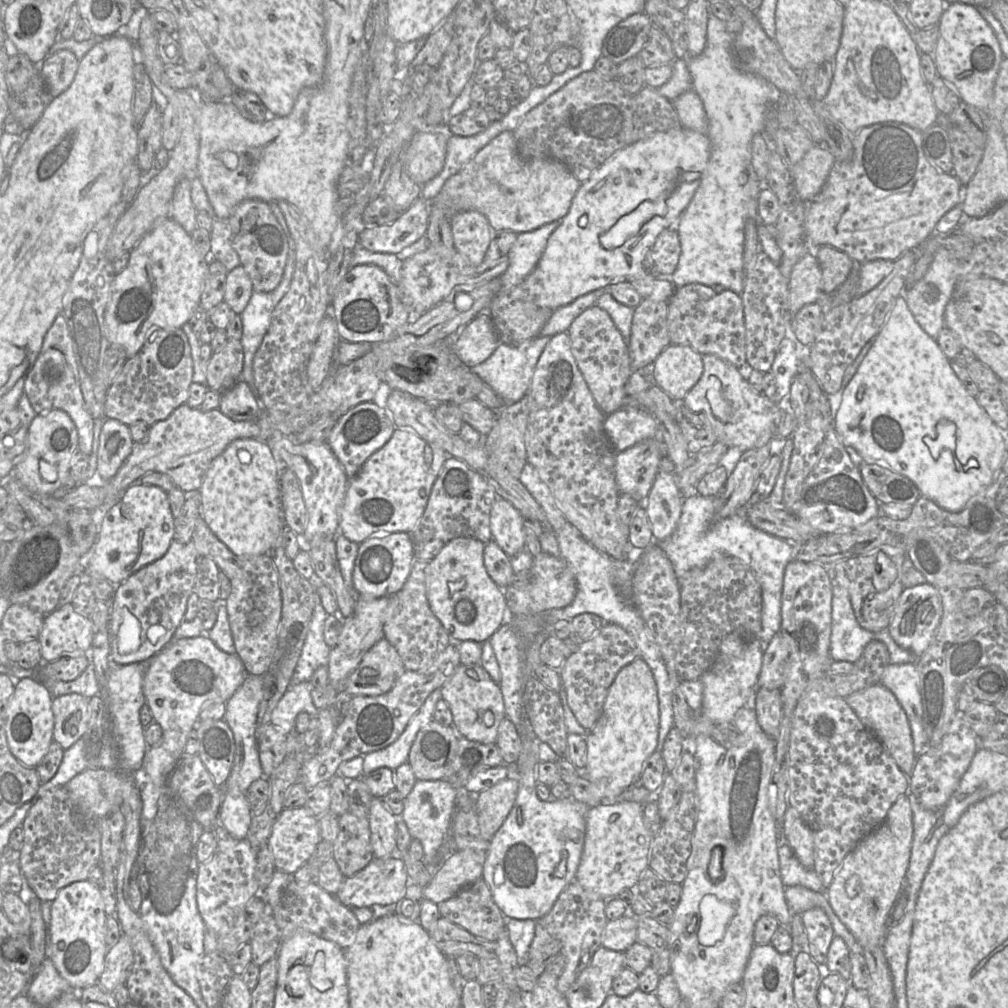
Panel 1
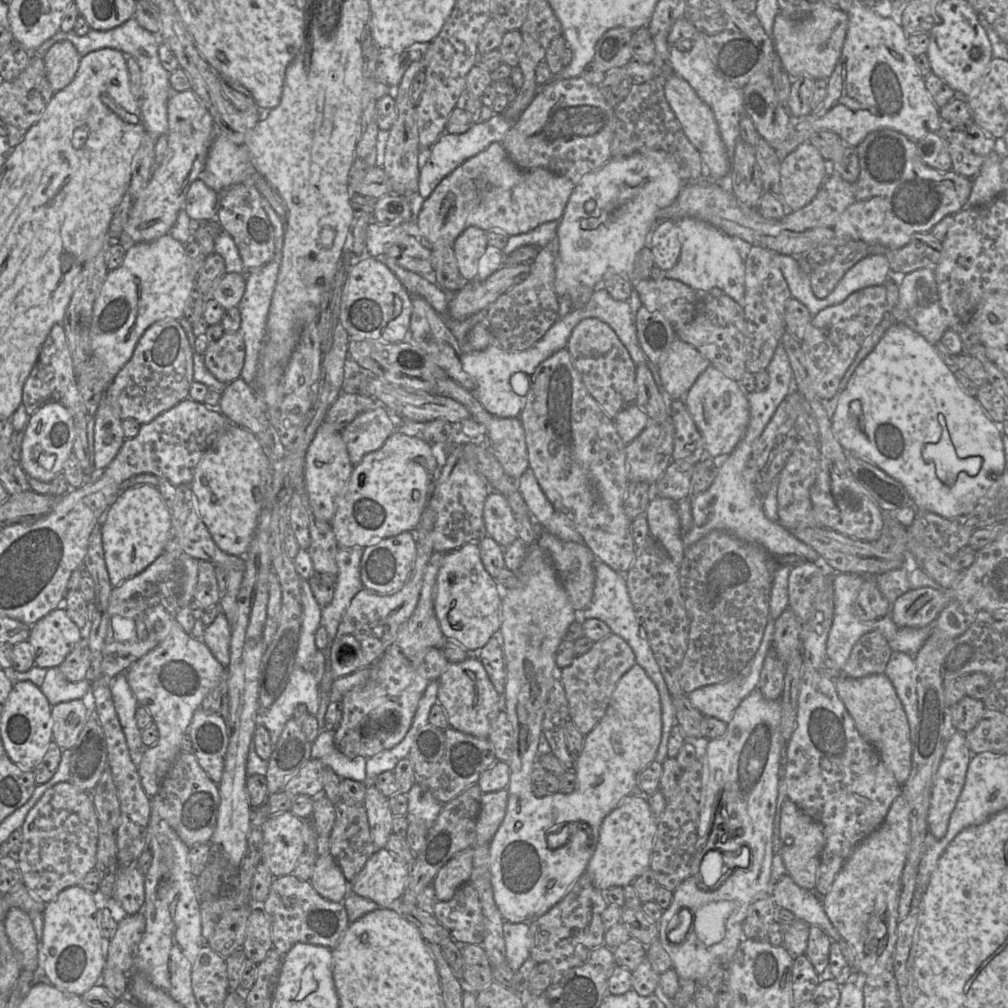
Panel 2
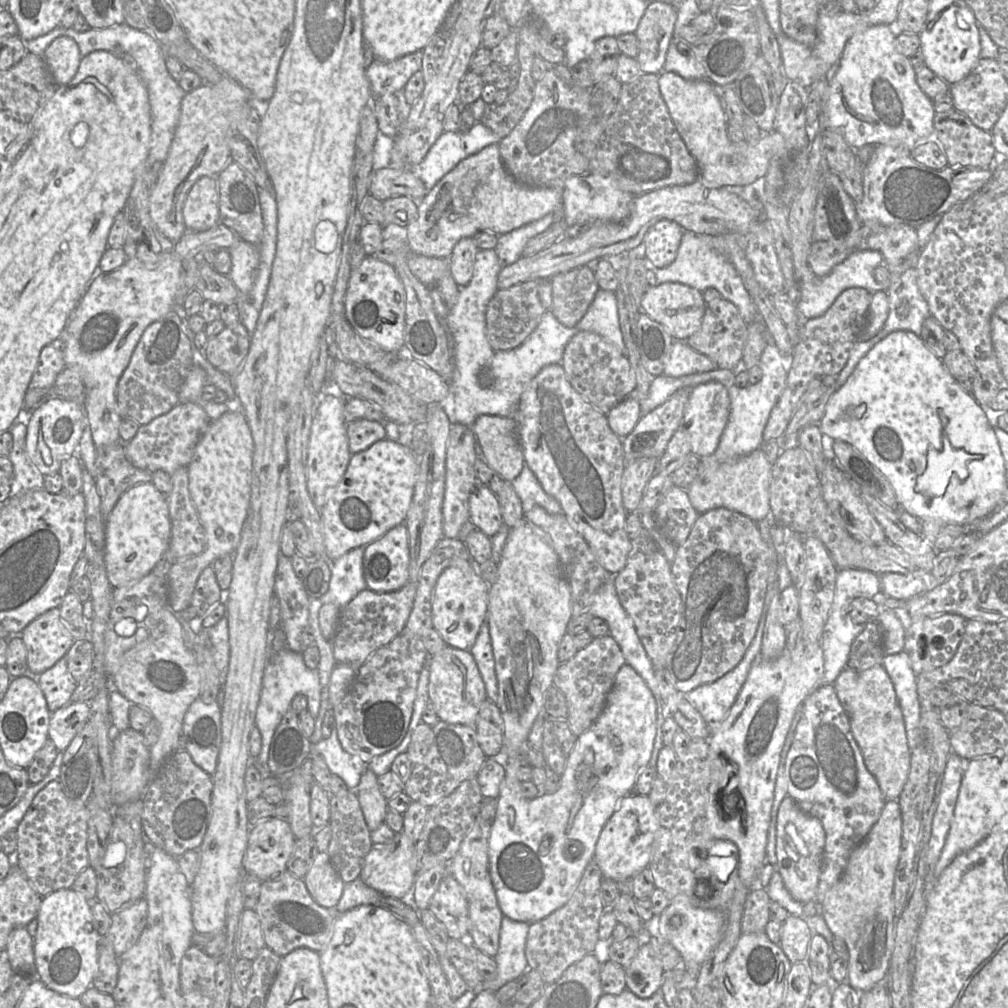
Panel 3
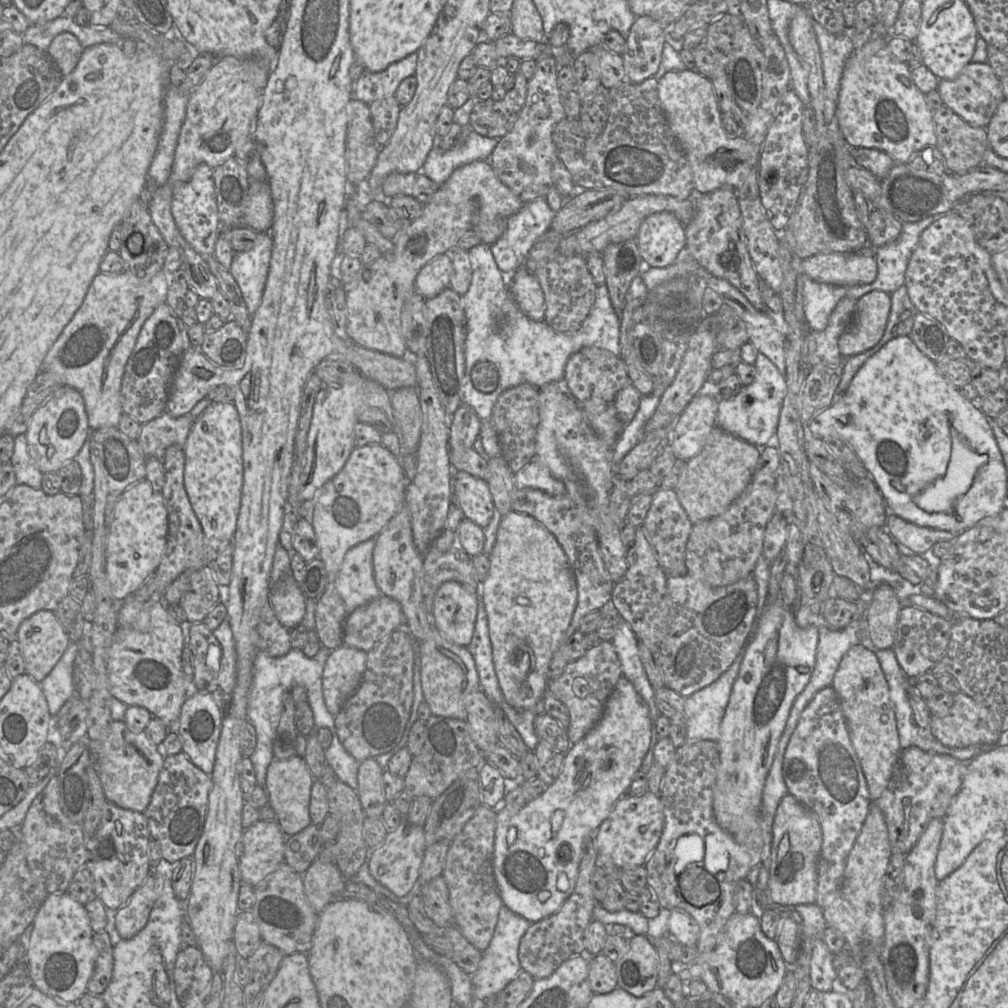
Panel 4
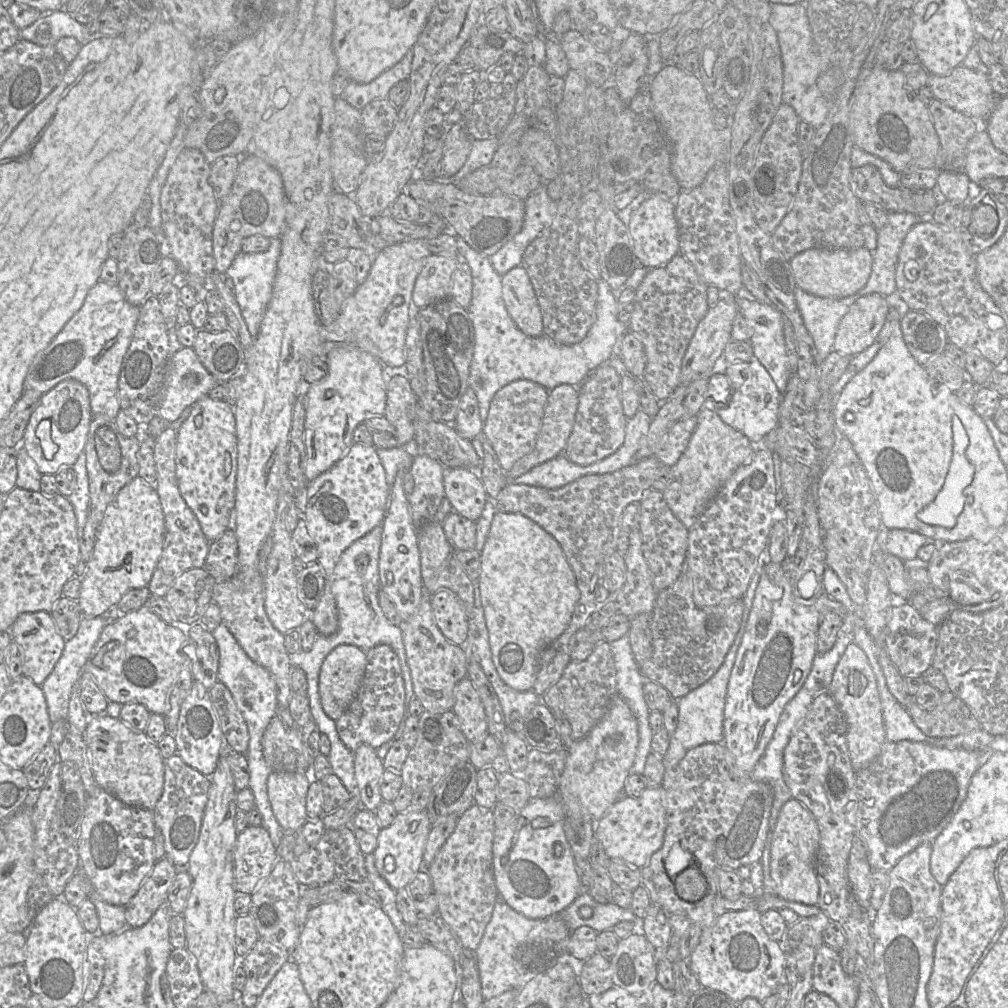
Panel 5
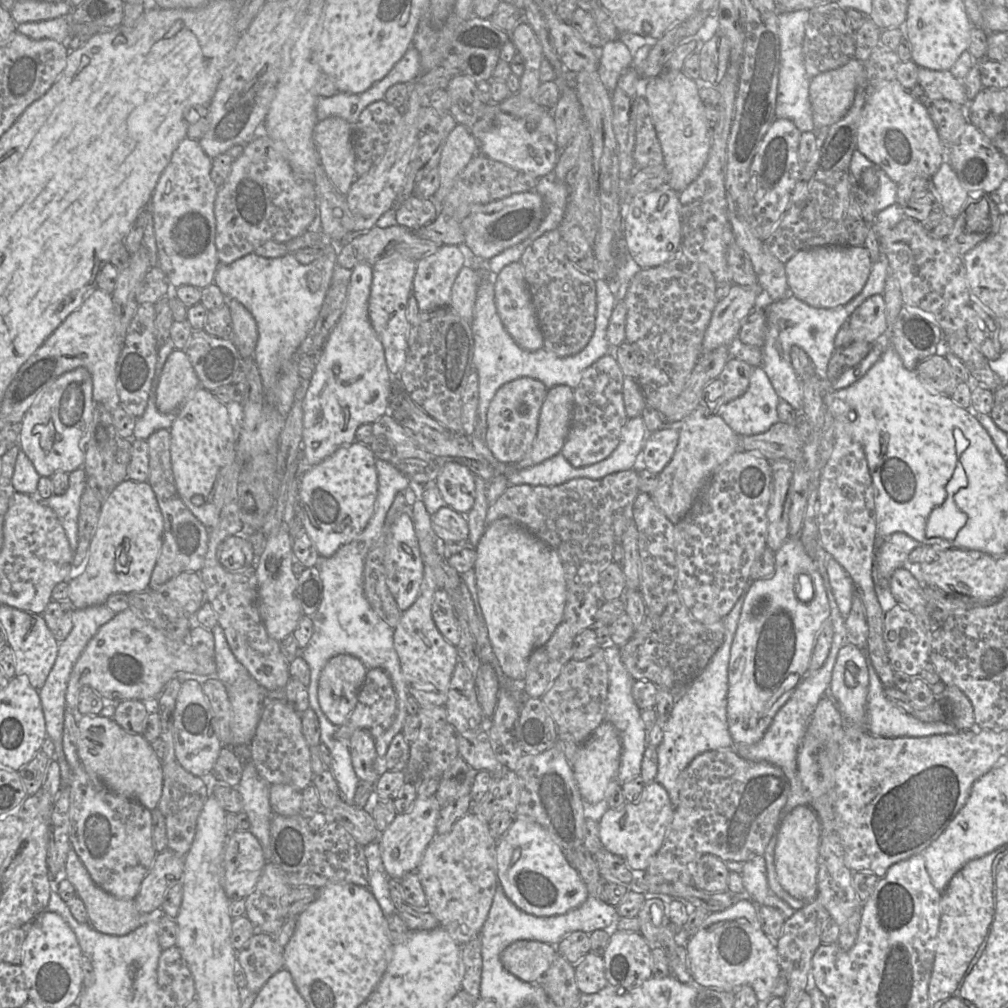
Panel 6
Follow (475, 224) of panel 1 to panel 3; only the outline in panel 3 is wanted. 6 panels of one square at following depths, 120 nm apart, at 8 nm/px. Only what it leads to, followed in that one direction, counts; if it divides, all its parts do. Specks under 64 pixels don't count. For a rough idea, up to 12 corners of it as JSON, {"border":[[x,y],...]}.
{"border":[[472,237],[453,247],[449,267],[455,282],[466,286],[479,248]]}

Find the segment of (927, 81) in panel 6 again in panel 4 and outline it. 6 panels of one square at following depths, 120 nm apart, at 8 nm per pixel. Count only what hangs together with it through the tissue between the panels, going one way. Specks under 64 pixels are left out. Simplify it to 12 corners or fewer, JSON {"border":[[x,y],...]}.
{"border":[[969,62],[940,79],[945,106],[970,125],[988,126],[1005,98],[988,63]]}

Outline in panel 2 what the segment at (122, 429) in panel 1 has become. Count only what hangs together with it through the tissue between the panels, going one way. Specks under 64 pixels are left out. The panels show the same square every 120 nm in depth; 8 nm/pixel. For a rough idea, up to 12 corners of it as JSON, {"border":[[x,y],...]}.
{"border":[[105,391],[95,414],[95,468],[104,470],[125,439]]}

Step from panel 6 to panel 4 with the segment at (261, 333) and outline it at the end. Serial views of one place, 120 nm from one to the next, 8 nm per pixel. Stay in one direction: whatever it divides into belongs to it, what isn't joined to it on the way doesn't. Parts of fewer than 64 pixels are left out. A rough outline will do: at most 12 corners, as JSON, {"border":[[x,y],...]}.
{"border":[[271,233],[235,252],[229,269],[251,316],[262,301]]}

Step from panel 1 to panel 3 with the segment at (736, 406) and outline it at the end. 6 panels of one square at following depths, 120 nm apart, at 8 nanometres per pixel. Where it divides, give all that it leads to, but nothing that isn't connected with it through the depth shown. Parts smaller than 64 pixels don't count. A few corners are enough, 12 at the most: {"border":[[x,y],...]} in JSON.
{"border":[[717,381],[689,390],[682,427],[691,452],[716,451],[730,414]]}

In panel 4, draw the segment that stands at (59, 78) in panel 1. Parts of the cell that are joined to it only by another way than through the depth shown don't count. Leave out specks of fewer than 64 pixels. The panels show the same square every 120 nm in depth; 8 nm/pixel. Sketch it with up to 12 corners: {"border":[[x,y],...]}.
{"border":[[74,34],[54,37],[47,52],[64,77],[83,49]]}

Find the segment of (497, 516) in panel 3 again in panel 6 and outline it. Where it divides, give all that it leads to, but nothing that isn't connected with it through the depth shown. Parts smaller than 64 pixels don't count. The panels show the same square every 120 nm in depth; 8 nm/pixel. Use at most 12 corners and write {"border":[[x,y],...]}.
{"border":[[444,465],[435,483],[446,504],[467,514],[475,502],[475,475]]}

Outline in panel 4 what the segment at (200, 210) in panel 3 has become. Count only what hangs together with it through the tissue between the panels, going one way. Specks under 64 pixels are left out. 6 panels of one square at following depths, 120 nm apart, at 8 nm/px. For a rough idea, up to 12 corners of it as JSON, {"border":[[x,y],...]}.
{"border":[[199,164],[174,186],[171,213],[201,256],[222,224],[213,169]]}

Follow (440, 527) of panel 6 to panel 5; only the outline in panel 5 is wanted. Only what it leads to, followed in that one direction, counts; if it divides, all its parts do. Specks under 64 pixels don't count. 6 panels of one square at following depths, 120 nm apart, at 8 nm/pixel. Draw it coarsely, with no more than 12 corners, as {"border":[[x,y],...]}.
{"border":[[452,511],[442,527],[455,551],[475,549],[476,522]]}

